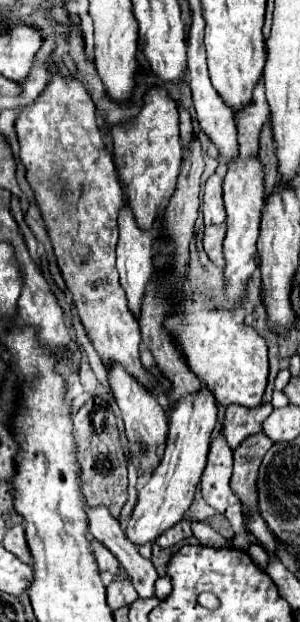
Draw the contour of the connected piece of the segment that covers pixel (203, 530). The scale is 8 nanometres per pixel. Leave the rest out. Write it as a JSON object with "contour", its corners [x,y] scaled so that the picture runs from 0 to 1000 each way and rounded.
{"contour":[[[643,836],[637,839],[637,852],[643,852],[643,862],[657,862],[670,868],[677,878],[710,878],[710,881],[770,878],[770,871],[757,865],[743,865],[737,859],[723,859],[697,842],[683,842],[670,836]]]}

